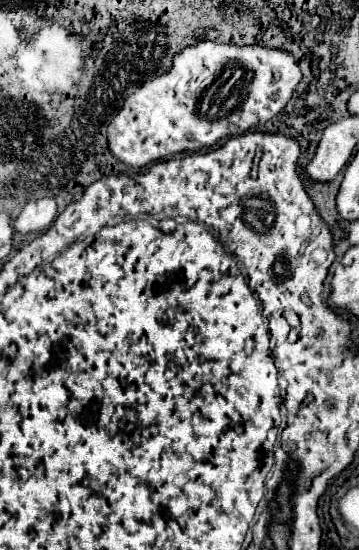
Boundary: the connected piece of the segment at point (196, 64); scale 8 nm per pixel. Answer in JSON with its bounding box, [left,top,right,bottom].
[108,40,302,170]

